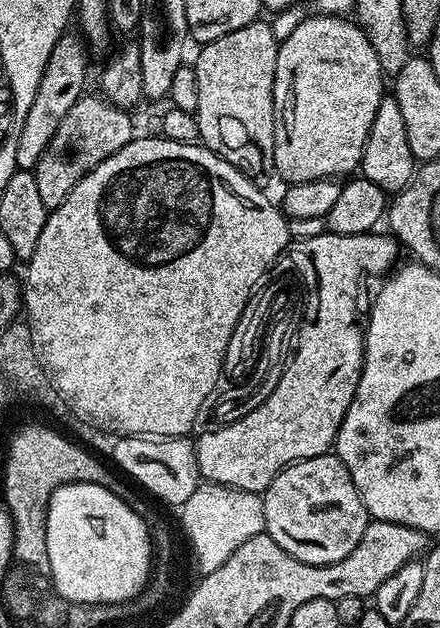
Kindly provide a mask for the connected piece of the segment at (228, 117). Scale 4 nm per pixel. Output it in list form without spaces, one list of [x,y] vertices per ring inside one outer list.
[[[257,19],[251,21],[246,27],[238,27],[238,31],[230,31],[230,35],[222,35],[218,39],[201,44],[199,46],[200,54],[194,60],[194,68],[196,70],[196,78],[198,79],[198,107],[194,114],[196,126],[200,132],[200,141],[205,149],[209,149],[212,153],[216,153],[222,159],[226,159],[226,163],[230,163],[239,173],[243,173],[255,184],[264,187],[267,186],[268,176],[274,173],[274,71],[276,70],[276,60],[278,59],[278,51],[280,46],[275,35],[272,34],[272,26],[267,20]]]

